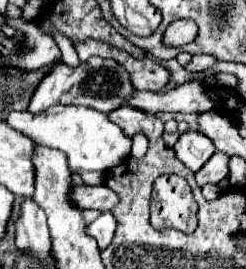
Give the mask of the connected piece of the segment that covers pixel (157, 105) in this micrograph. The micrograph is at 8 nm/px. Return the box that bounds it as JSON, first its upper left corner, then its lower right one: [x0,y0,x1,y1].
[126,82,218,114]

